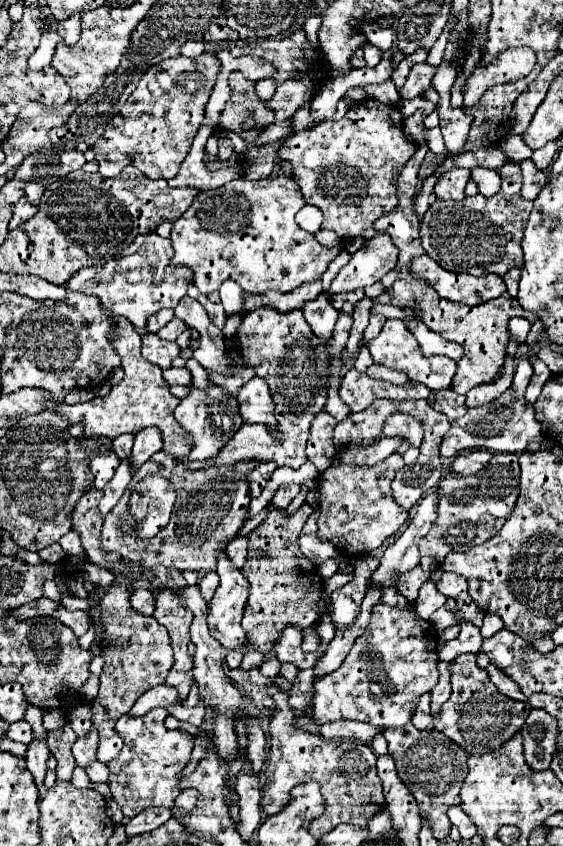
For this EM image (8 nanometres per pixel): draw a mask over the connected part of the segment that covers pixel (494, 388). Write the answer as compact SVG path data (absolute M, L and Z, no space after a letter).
M508 353L505 355L504 362L504 374L503 378L495 380L495 382L487 382L487 384L481 384L481 386L475 386L467 392L467 406L473 408L473 406L481 406L485 402L491 402L493 398L497 398L499 394L503 394L509 386L511 386L511 380L515 373L514 358Z

